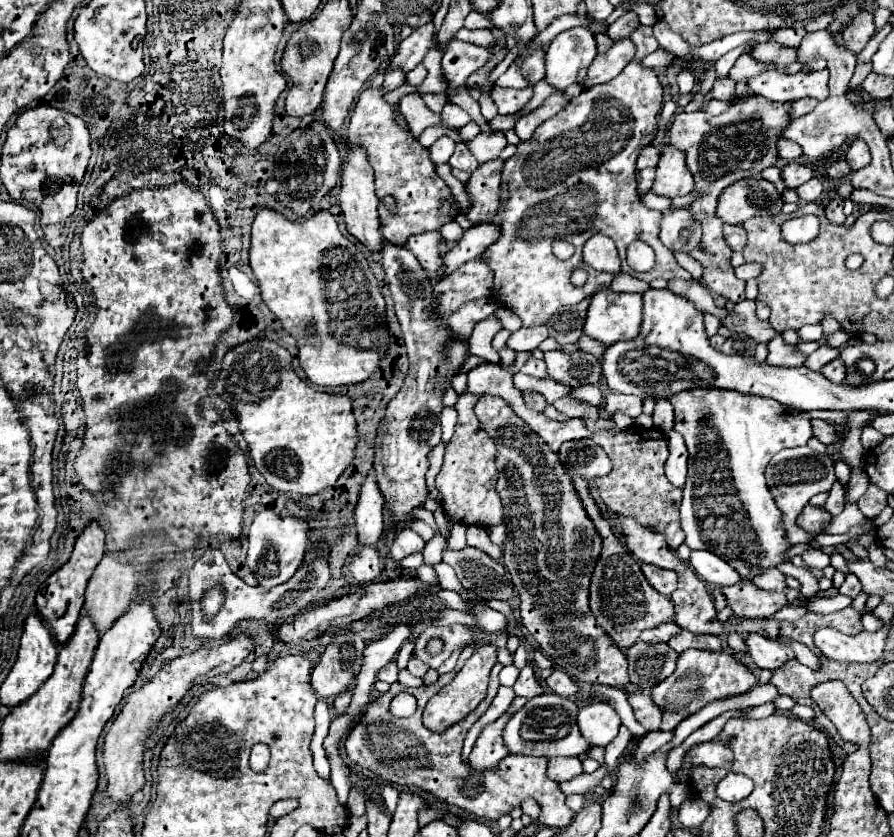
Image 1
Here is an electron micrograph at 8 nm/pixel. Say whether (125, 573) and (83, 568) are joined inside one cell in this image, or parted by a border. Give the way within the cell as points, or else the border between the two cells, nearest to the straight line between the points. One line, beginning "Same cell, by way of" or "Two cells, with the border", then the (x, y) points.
Two cells, with the border (83, 614), (82, 609), (85, 601), (84, 595), (89, 580), (92, 578), (95, 568), (99, 565), (99, 562), (101, 562), (103, 556), (108, 551)

